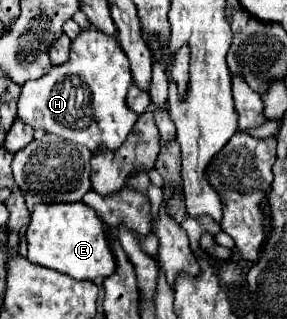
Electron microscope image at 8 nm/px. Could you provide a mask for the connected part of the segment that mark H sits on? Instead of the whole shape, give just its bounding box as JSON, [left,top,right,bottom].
[18,25,138,151]

